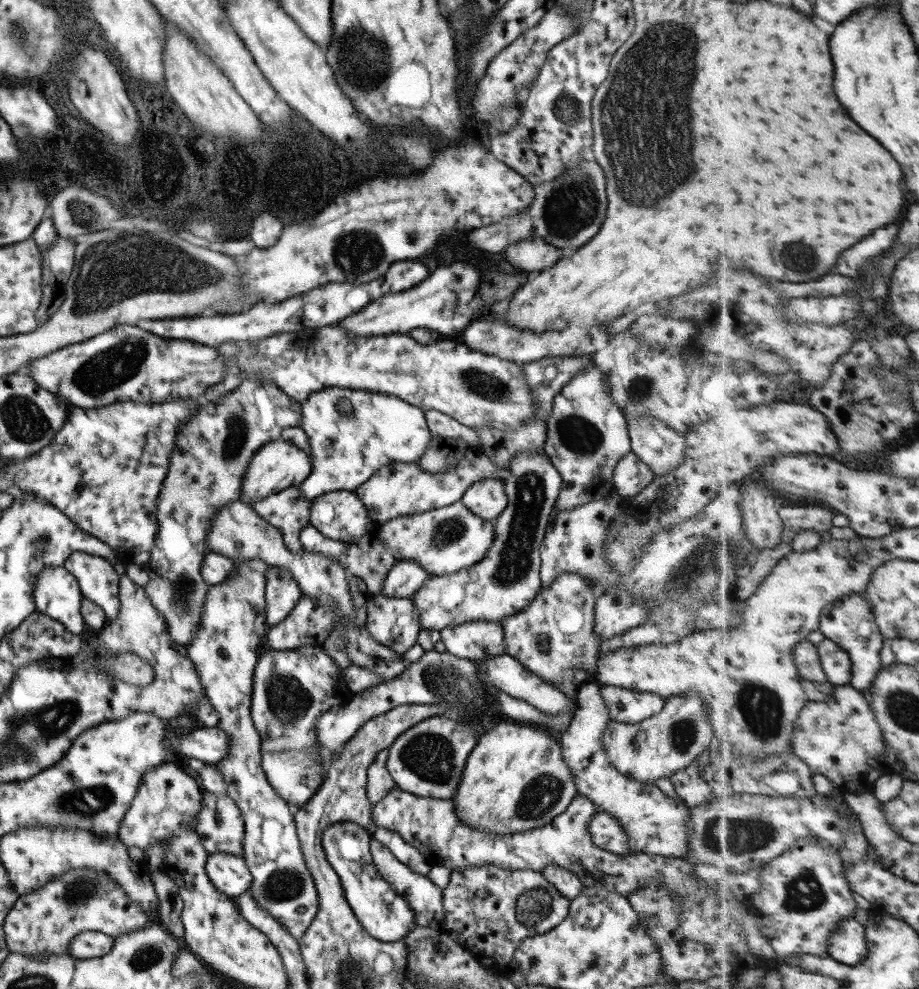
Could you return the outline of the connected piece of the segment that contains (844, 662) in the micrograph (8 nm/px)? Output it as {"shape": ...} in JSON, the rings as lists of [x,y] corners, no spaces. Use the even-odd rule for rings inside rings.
{"shape":[[[826,639],[819,646],[824,670],[835,685],[850,685],[855,678],[855,665],[850,653],[835,640]]]}

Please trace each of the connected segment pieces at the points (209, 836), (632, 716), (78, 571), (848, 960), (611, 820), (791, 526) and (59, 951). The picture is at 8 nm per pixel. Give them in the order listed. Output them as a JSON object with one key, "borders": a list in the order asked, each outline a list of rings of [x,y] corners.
{"borders":[[[[202,790],[202,808],[195,830],[209,854],[242,856],[245,835],[244,816],[235,800]]],[[[600,685],[600,693],[615,723],[636,723],[658,714],[665,700],[657,693],[641,692],[614,685]]],[[[73,552],[63,567],[78,581],[83,597],[97,604],[109,621],[120,612],[119,576],[113,565],[104,558],[84,552]]],[[[853,917],[836,930],[831,940],[830,956],[846,965],[863,964],[871,955],[867,928]]],[[[598,812],[592,816],[588,831],[592,837],[592,843],[596,846],[620,854],[622,856],[632,855],[630,843],[628,843],[628,835],[624,831],[624,827],[620,825],[620,821],[606,812]]],[[[786,505],[780,508],[780,514],[785,522],[786,530],[784,532],[784,536],[782,536],[782,542],[789,543],[790,545],[796,539],[796,536],[800,534],[800,532],[804,530],[812,530],[818,531],[820,533],[828,530],[832,530],[835,524],[837,512],[832,509],[830,506],[823,507],[820,505]]],[[[76,868],[64,872],[43,887],[19,896],[6,916],[3,930],[10,952],[36,958],[66,955],[74,936],[87,931],[102,932],[116,939],[152,924],[156,913],[145,912],[104,871]]]]}

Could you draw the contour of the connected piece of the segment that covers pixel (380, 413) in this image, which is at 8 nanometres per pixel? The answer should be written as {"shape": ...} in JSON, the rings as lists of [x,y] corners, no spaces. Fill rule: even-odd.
{"shape":[[[326,388],[308,396],[301,408],[299,428],[309,439],[313,467],[298,488],[310,502],[326,492],[355,492],[377,470],[393,462],[417,463],[430,443],[424,411],[380,392]],[[344,400],[352,406],[350,413],[338,411],[338,404]]]}

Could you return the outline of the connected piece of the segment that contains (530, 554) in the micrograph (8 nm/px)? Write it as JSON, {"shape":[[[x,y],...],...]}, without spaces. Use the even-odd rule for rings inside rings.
{"shape":[[[519,453],[513,457],[508,476],[504,480],[507,497],[506,508],[494,520],[496,538],[487,556],[469,568],[464,568],[451,575],[429,576],[424,585],[411,597],[418,616],[420,628],[439,630],[450,625],[462,624],[468,621],[501,621],[506,616],[524,610],[532,603],[542,590],[540,578],[540,543],[550,528],[563,481],[557,468],[551,464],[548,456],[542,453]]]}

